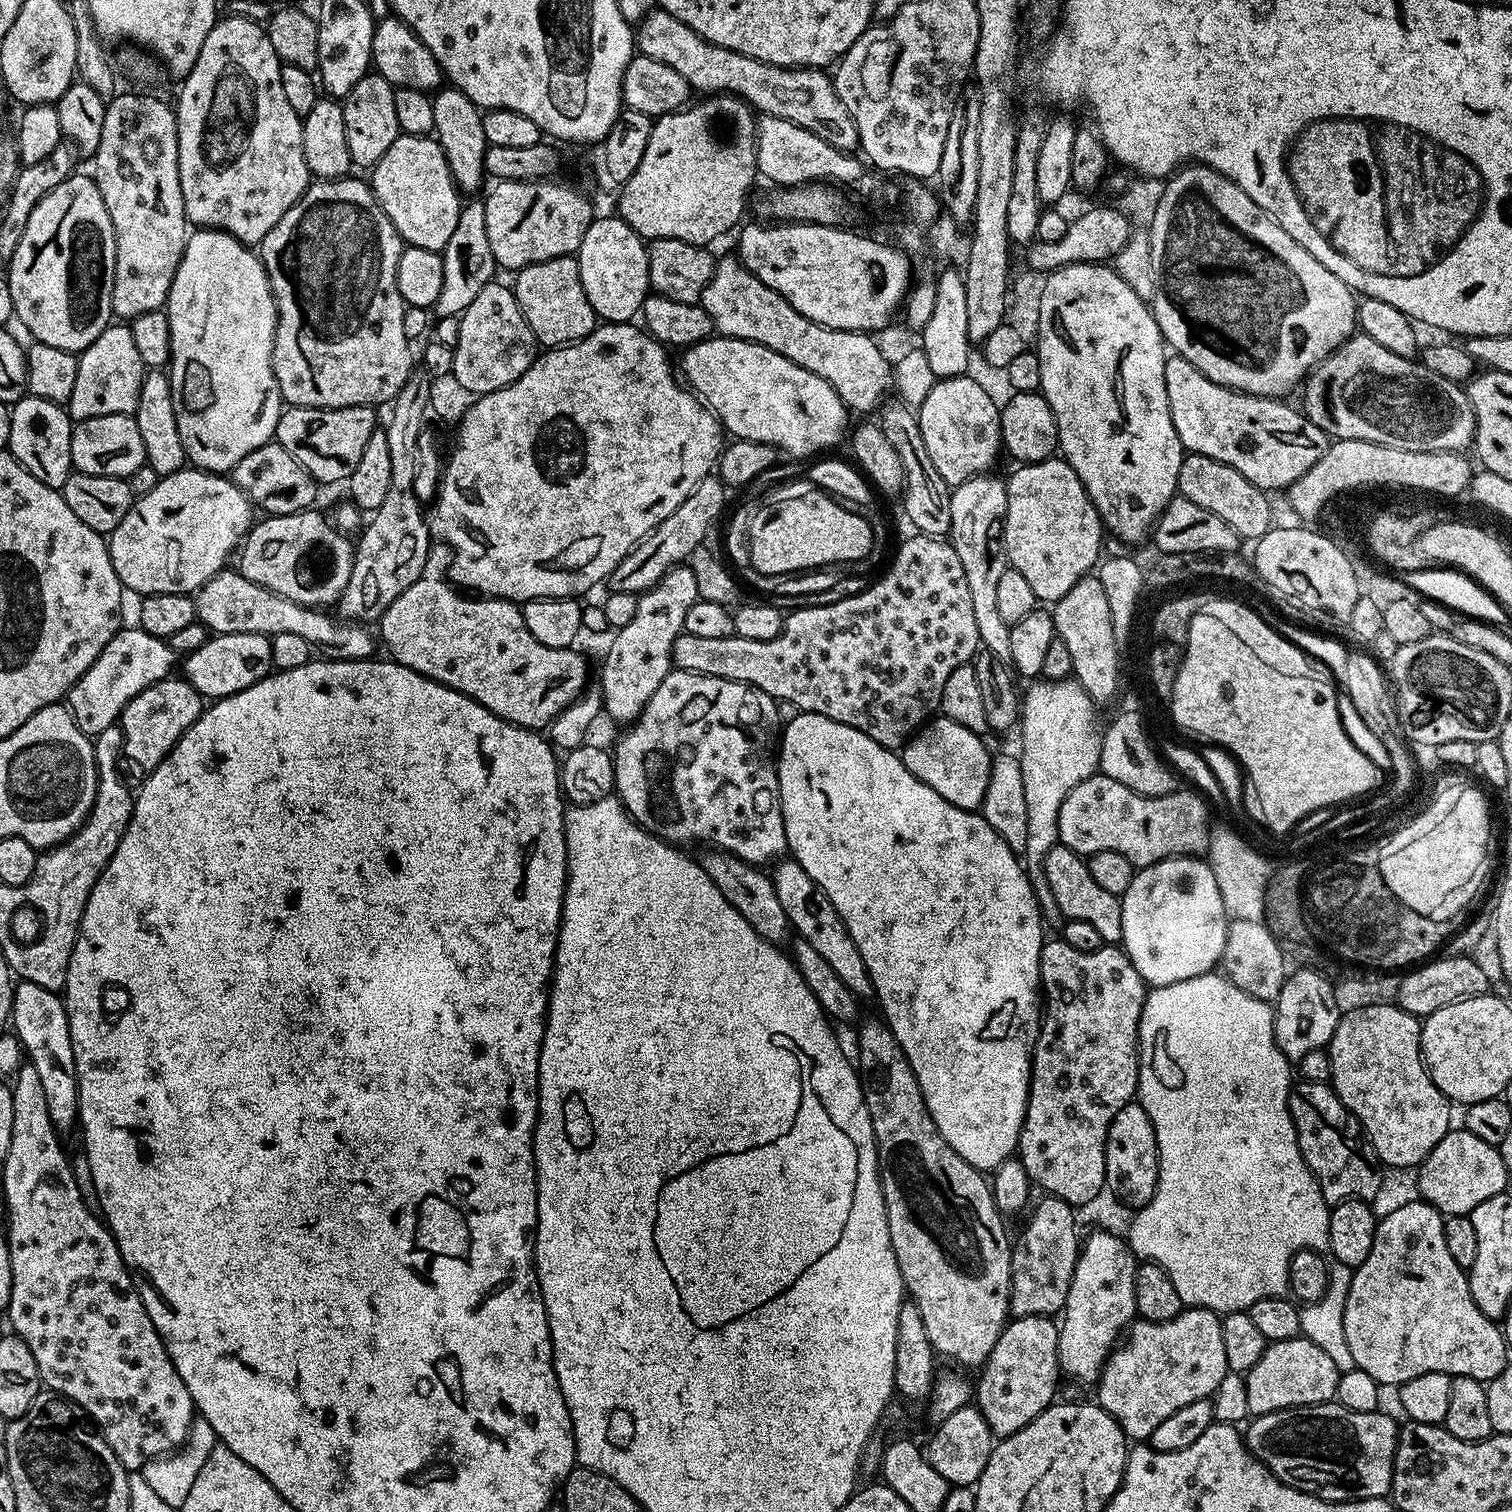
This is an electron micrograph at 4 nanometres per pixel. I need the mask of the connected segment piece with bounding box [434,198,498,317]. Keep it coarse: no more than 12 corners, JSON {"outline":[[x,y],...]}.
{"outline":[[480,198],[443,250],[437,317],[460,316],[498,265]]}

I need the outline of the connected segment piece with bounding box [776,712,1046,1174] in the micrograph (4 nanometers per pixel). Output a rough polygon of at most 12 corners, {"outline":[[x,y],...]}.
{"outline":[[783,725],[834,902],[942,1138],[1013,1157],[1046,925],[893,749]]}

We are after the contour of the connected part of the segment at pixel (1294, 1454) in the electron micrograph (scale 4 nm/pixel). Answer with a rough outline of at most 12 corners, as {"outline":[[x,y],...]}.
{"outline":[[1335,1402],[1252,1416],[1283,1484],[1325,1500],[1392,1491],[1400,1424]]}

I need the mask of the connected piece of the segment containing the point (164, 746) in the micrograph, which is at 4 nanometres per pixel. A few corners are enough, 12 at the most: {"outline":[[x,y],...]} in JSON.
{"outline":[[160,680],[124,707],[123,759],[154,771],[205,697]]}

